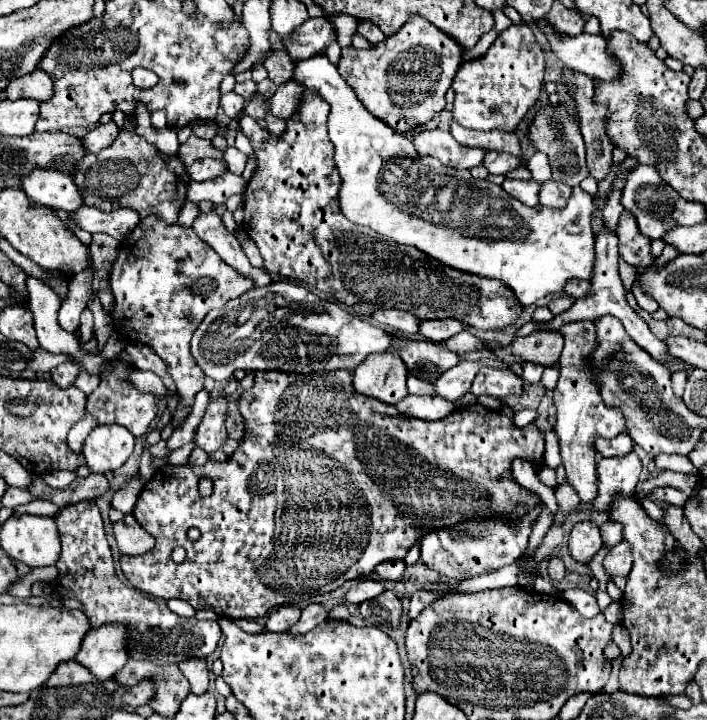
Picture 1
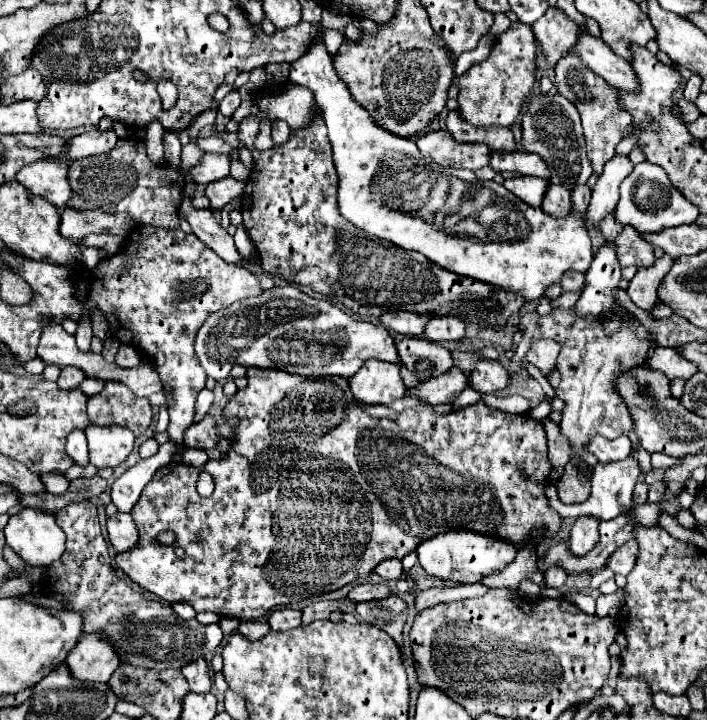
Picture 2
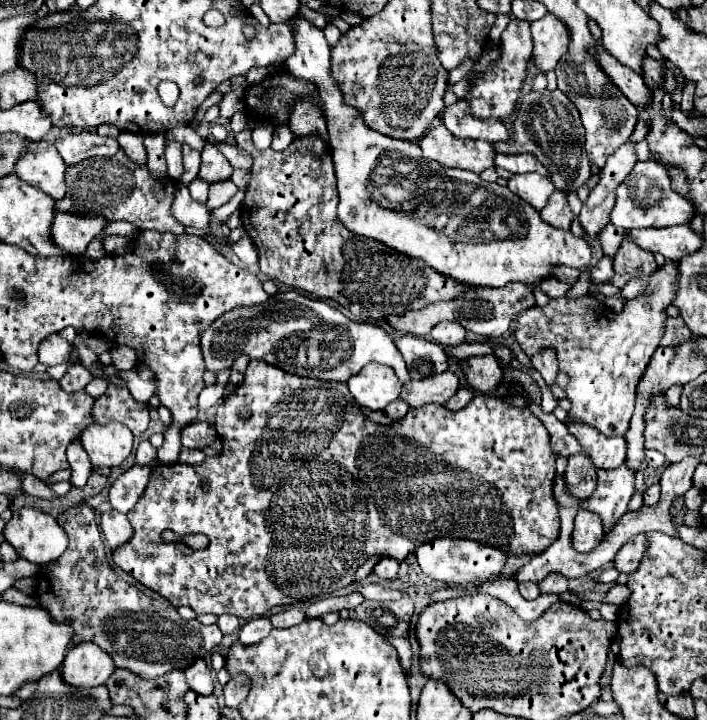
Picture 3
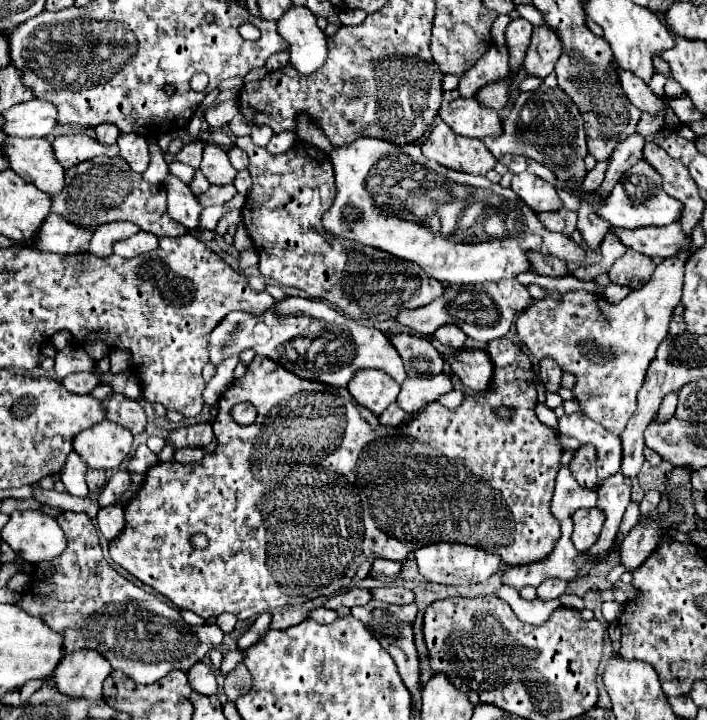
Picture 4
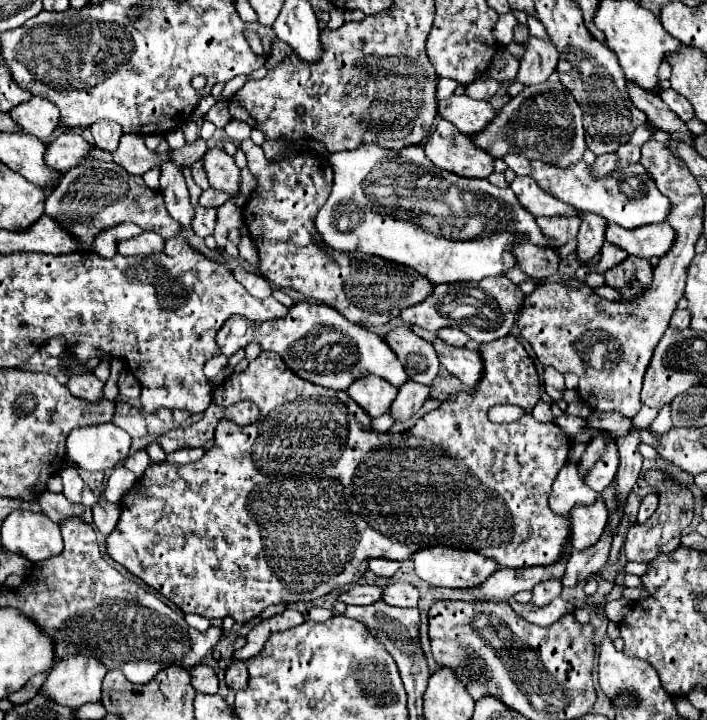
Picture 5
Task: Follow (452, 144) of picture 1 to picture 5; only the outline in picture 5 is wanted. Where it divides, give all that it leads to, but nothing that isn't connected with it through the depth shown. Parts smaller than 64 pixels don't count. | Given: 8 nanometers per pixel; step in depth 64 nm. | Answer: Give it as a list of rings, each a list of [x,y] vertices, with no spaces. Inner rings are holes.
[[[440,120],[436,130],[428,136],[424,152],[438,168],[458,176],[488,178],[494,172],[494,158],[482,152],[482,148],[474,148],[472,140],[446,120]]]

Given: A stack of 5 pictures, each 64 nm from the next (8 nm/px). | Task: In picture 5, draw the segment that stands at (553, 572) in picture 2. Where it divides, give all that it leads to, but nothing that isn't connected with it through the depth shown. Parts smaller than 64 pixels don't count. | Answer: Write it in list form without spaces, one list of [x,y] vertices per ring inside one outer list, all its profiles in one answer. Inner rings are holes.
[[[544,580],[544,582],[542,582],[540,586],[536,586],[532,592],[534,592],[532,602],[534,602],[536,606],[544,606],[544,604],[548,604],[548,602],[552,602],[554,598],[560,596],[562,584],[560,584],[560,580]]]

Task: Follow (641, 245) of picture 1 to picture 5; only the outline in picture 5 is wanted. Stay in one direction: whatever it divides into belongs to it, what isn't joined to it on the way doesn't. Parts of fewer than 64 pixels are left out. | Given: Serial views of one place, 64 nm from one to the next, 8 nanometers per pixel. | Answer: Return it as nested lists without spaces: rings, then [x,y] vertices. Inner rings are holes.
[[[628,256],[618,266],[606,270],[604,276],[606,284],[618,288],[622,292],[622,298],[628,300],[648,288],[648,284],[652,284],[652,264],[644,258]]]

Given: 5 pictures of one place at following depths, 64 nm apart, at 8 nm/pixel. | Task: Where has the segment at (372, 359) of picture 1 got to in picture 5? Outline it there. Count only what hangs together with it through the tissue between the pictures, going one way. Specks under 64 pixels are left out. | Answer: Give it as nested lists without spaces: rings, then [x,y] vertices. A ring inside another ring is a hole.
[[[364,376],[354,380],[348,388],[352,400],[356,400],[372,418],[388,412],[392,400],[396,398],[398,388],[388,384],[388,380],[380,380],[378,376]]]

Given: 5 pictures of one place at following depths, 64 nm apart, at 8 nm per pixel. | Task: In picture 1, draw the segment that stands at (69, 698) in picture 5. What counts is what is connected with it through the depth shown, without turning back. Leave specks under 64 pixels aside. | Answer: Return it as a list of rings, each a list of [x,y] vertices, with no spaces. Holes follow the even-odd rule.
[[[104,624],[86,634],[80,652],[76,654],[76,662],[88,668],[96,678],[108,680],[124,668],[128,662],[128,626],[120,628],[120,624]]]

